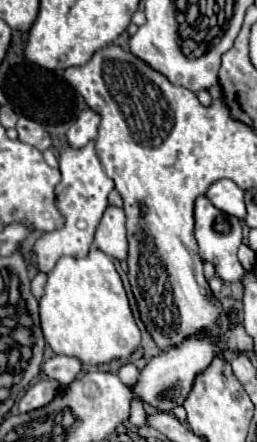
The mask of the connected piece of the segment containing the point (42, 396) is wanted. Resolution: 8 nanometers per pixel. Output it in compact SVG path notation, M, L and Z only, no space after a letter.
M39 380L37 384L33 384L19 400L19 412L25 414L29 410L41 408L45 404L49 404L53 400L53 396L57 394L57 390L53 388L53 380Z

